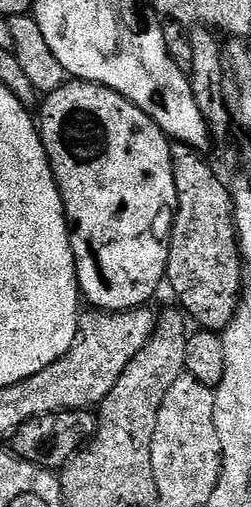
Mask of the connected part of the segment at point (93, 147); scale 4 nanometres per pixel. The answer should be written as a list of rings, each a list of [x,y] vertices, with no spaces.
[[[71,79],[64,82],[55,92],[49,93],[42,104],[42,113],[37,113],[36,123],[42,134],[42,145],[54,175],[54,181],[62,195],[62,205],[66,211],[66,222],[70,226],[70,249],[74,255],[74,269],[78,275],[78,290],[83,301],[91,304],[91,309],[101,310],[106,314],[121,314],[132,308],[141,308],[154,296],[154,291],[164,284],[166,277],[166,262],[169,258],[172,227],[174,225],[178,199],[173,178],[173,162],[171,160],[171,141],[158,129],[158,125],[149,120],[130,100],[104,88],[99,84],[87,84],[84,80]]]

